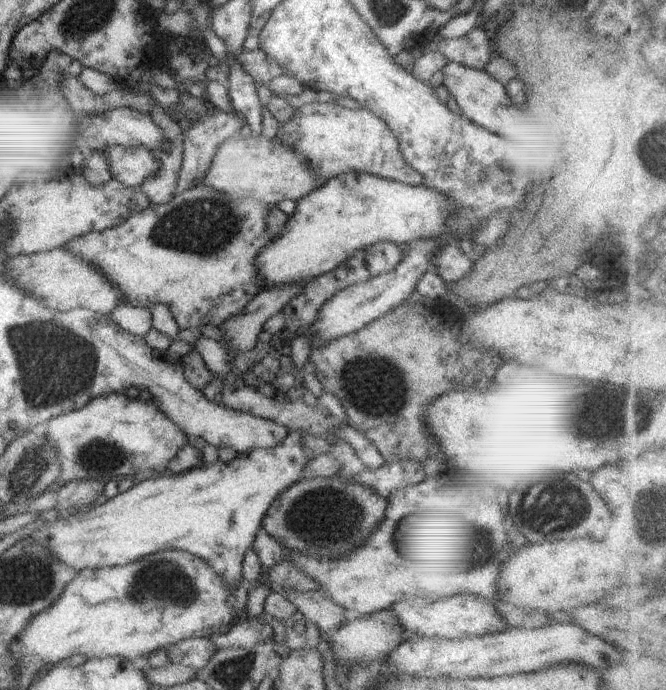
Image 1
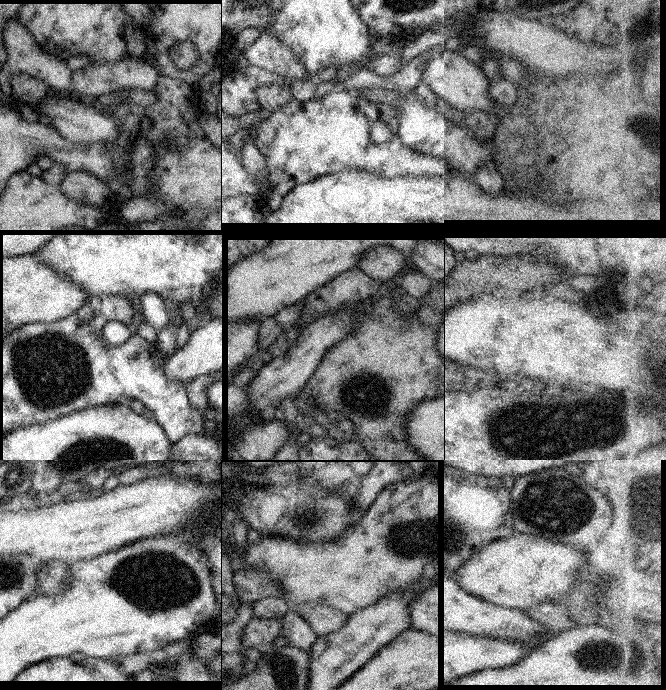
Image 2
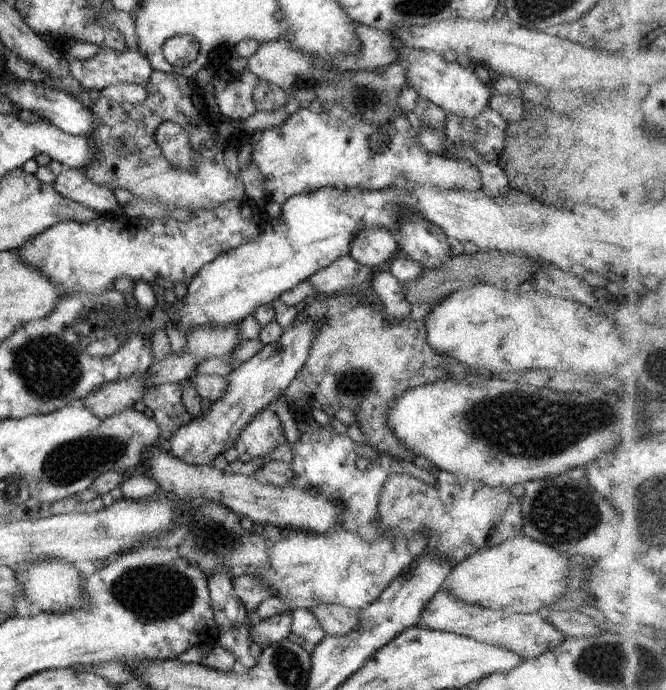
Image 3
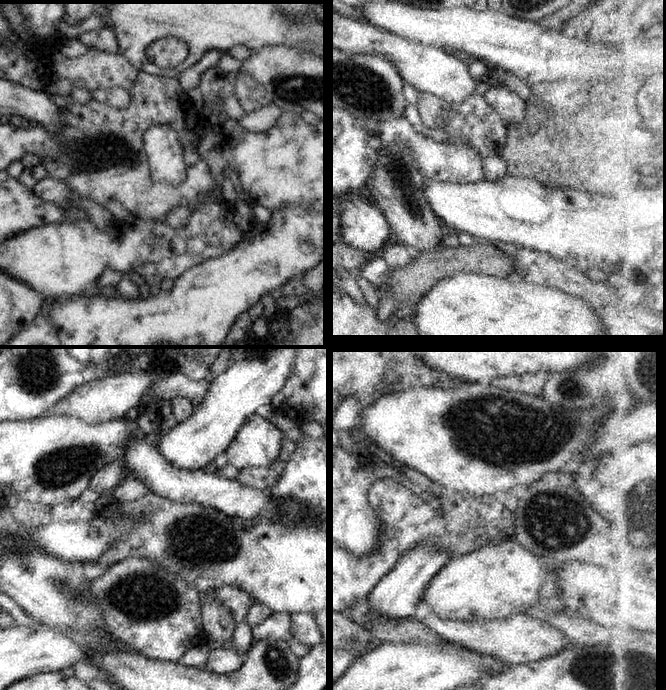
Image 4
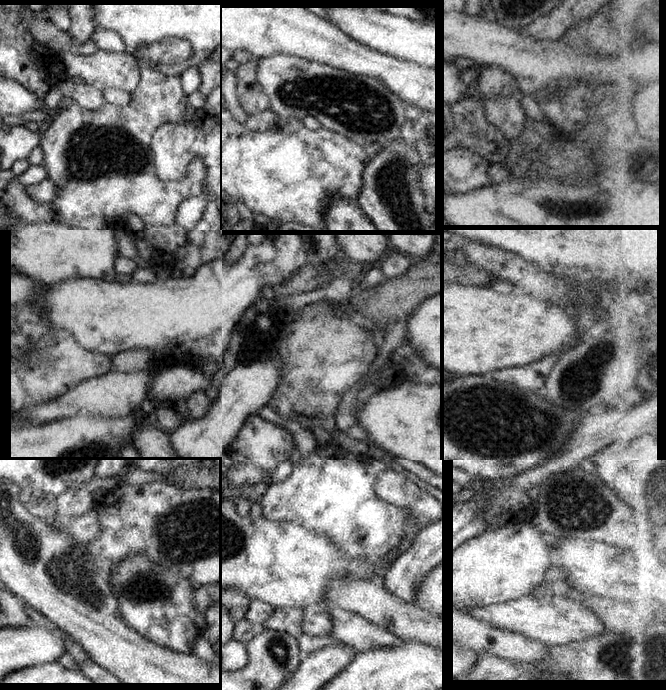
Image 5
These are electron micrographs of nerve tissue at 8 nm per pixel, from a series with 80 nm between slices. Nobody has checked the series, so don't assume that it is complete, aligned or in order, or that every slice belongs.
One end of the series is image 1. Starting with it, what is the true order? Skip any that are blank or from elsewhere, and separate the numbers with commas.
1, 2, 3, 4, 5

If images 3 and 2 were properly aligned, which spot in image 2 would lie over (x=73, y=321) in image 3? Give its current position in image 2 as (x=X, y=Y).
(x=75, y=326)

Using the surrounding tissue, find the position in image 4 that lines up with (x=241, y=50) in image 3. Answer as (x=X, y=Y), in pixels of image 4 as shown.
(x=231, y=54)

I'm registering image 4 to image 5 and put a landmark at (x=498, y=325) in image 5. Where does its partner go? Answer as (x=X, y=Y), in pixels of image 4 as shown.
(x=503, y=315)

